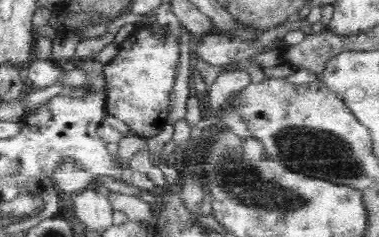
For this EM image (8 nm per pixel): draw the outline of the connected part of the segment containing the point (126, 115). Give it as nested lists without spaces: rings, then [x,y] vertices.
[[[139,29],[134,31],[131,37],[127,37],[119,45],[119,53],[115,59],[104,66],[103,72],[106,83],[106,113],[111,113],[113,117],[123,121],[129,126],[134,136],[141,138],[153,138],[162,133],[165,123],[167,123],[167,115],[169,109],[169,95],[175,83],[175,77],[178,73],[180,65],[180,48],[179,41],[166,31],[165,39],[159,41],[149,29]]]

